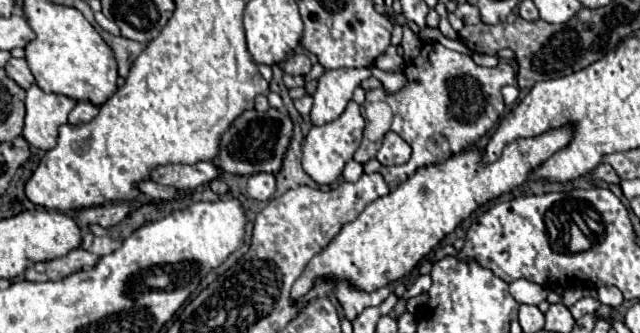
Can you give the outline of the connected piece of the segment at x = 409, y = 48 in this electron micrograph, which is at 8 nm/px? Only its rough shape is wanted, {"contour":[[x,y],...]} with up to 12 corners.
{"contour":[[402,25],[403,59],[409,63],[420,54],[422,42]]}

